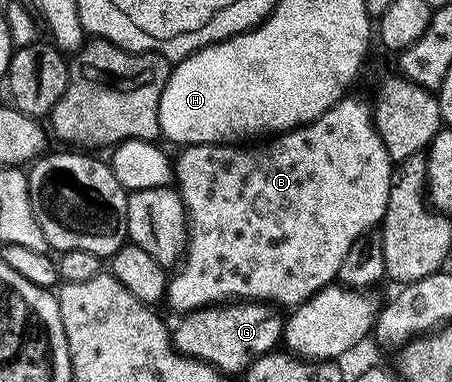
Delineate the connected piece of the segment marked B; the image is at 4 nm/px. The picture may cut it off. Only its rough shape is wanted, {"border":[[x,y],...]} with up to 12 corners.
{"border":[[370,102],[186,145],[177,315],[296,307],[384,219]]}

